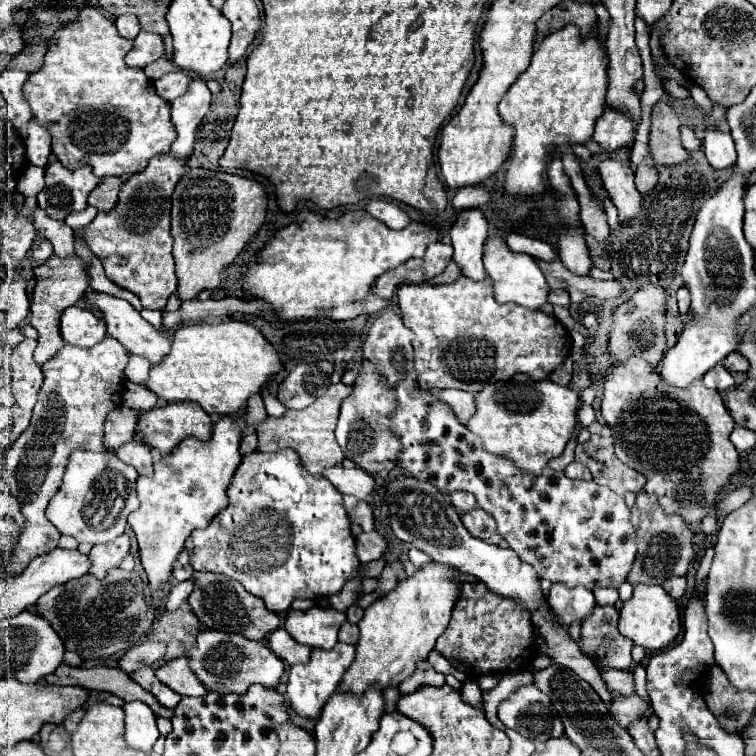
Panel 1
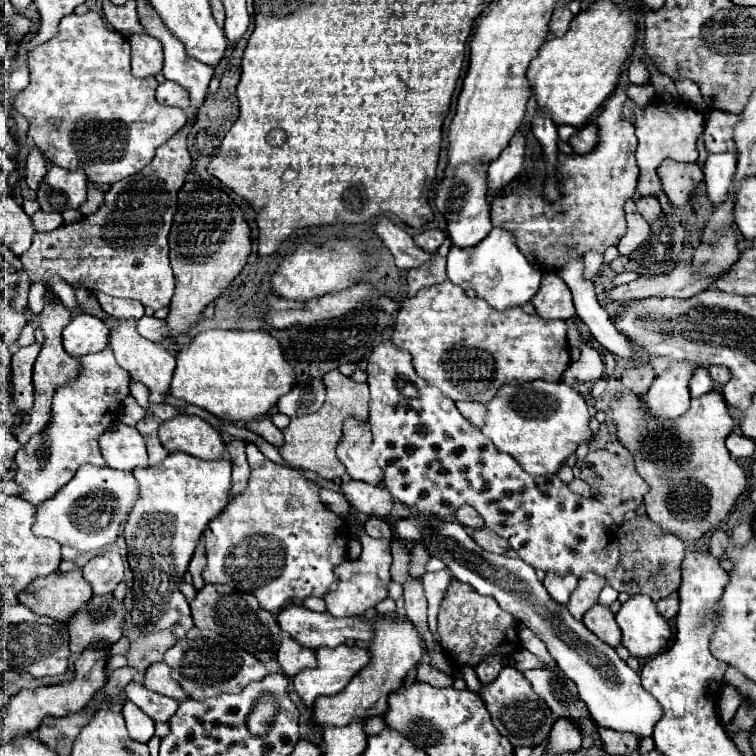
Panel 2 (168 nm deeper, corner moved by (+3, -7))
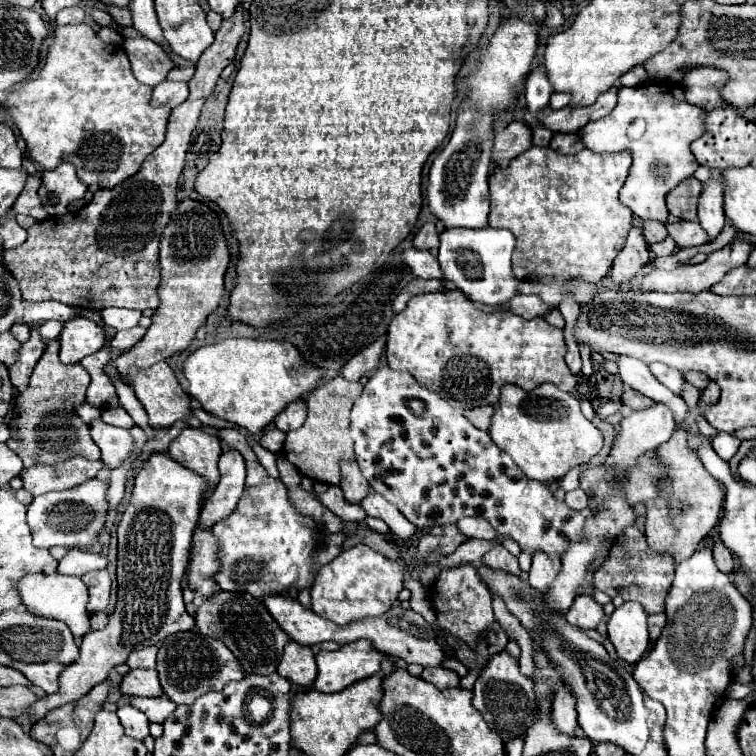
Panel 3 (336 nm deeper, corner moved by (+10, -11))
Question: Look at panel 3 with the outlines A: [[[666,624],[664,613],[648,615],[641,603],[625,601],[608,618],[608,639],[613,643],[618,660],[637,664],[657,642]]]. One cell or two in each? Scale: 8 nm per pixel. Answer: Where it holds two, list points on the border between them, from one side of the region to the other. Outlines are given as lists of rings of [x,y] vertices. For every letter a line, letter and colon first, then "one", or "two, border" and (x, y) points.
A: two, border (648, 615), (647, 629), (651, 643)

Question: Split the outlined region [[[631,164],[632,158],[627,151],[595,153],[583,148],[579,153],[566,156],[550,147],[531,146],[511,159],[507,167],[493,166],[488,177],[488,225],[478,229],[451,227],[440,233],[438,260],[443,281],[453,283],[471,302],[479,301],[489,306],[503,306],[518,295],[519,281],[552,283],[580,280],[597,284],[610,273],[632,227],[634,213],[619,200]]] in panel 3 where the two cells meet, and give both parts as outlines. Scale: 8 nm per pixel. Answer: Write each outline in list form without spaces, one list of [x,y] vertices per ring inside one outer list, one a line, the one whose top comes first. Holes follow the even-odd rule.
[[[531,146],[511,159],[507,167],[493,166],[488,177],[488,225],[506,229],[515,236],[516,249],[512,253],[514,279],[539,283],[580,280],[597,284],[609,274],[632,227],[634,213],[619,200],[631,164],[632,158],[627,151],[595,153],[583,148],[579,153],[566,156],[550,147]]]
[[[491,225],[478,229],[467,227],[445,228],[445,231],[440,233],[440,245],[438,247],[438,260],[441,272],[444,275],[443,281],[453,283],[471,302],[479,301],[479,303],[489,306],[503,306],[514,295],[518,295],[517,284],[519,280],[514,279],[512,271],[512,253],[514,253],[514,249],[516,249],[515,236],[506,229],[495,228]]]

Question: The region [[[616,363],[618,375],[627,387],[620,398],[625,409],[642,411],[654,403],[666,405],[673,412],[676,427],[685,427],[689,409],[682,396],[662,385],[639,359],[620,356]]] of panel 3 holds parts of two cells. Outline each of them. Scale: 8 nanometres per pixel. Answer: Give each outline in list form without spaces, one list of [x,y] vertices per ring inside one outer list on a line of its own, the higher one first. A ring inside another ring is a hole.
[[[620,356],[617,357],[616,363],[618,375],[627,388],[633,388],[638,393],[646,395],[653,399],[654,403],[669,407],[673,412],[676,427],[685,427],[689,409],[682,396],[662,385],[649,371],[649,366],[639,359]]]
[[[626,388],[621,395],[623,407],[629,407],[629,411],[642,411],[654,405],[653,399],[646,397],[641,393],[633,390],[633,388]]]

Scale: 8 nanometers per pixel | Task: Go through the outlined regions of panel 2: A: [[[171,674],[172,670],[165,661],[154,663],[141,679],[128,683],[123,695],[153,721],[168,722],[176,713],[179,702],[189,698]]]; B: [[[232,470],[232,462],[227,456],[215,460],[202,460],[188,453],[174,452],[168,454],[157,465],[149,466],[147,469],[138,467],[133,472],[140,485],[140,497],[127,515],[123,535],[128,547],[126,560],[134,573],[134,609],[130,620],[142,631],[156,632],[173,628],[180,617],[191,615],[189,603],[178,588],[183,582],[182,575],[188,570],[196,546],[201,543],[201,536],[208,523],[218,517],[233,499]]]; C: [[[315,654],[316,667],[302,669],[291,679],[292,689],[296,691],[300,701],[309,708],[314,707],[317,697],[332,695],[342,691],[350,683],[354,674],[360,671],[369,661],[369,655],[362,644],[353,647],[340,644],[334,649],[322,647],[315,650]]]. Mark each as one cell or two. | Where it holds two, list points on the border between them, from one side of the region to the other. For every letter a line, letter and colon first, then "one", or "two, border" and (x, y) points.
A: two, border (140, 679), (141, 684), (149, 690), (154, 690), (174, 698), (178, 702)
B: one
C: one

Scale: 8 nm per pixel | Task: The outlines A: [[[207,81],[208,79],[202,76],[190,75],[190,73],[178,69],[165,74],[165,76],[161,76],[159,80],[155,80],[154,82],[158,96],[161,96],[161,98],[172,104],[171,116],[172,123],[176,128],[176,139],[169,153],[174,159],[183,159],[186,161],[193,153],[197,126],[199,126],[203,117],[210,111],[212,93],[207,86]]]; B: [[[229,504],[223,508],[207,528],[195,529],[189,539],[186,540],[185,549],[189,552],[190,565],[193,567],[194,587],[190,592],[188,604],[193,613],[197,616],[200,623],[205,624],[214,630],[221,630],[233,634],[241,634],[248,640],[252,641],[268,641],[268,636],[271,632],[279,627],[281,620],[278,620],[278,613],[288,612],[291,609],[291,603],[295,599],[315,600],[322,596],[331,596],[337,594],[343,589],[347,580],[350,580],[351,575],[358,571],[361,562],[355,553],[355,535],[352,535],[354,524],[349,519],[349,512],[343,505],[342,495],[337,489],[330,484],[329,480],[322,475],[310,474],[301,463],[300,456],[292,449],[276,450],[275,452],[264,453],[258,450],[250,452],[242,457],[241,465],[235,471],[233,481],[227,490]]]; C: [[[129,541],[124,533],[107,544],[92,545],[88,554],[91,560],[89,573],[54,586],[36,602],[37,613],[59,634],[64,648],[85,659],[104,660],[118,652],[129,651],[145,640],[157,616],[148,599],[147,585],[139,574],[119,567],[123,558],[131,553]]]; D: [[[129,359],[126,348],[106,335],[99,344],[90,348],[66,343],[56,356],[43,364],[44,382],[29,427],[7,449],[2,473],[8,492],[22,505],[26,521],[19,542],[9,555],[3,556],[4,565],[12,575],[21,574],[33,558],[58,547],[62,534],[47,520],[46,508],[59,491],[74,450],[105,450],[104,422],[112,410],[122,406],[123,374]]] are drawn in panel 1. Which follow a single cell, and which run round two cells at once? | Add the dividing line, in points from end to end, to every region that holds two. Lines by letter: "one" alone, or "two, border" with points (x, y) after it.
A: two, border (192, 75), (186, 90), (170, 103)
B: two, border (194, 572), (209, 571), (228, 575), (277, 613)
C: two, border (118, 567), (111, 569), (101, 579), (88, 573)
D: one

